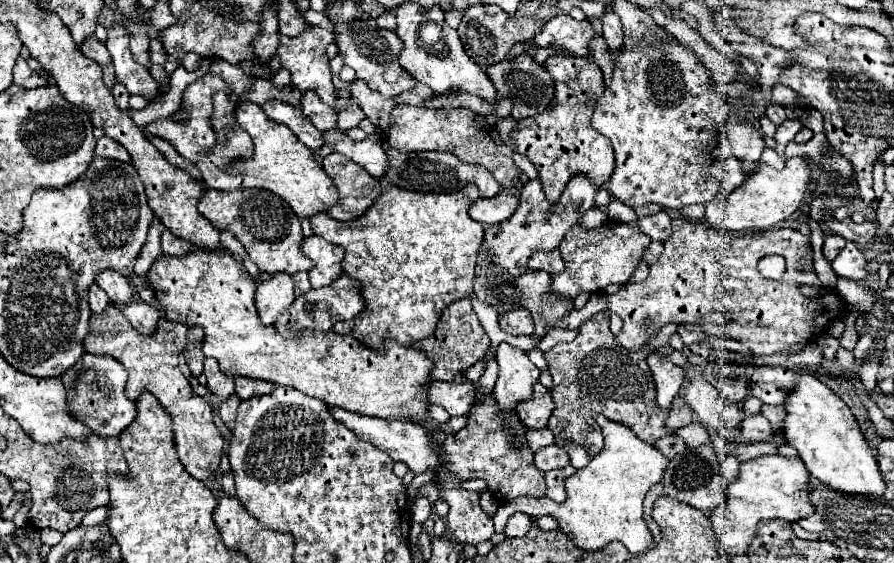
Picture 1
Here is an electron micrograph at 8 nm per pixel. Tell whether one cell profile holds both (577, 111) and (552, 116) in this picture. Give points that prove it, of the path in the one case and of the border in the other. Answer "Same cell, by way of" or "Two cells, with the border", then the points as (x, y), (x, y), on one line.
Same cell, by way of (571, 115)

